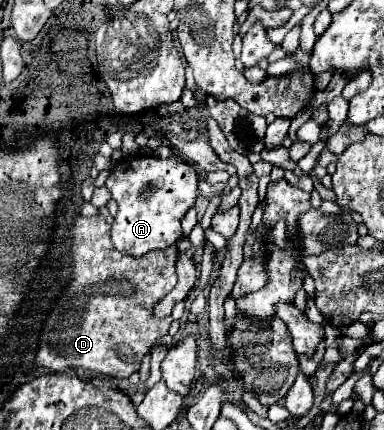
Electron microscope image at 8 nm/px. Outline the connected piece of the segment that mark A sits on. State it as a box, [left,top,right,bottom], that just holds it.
[106,155,198,257]

